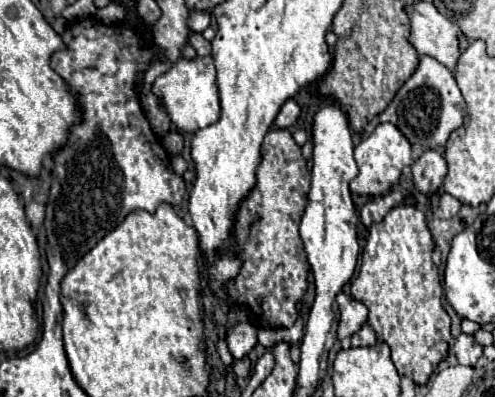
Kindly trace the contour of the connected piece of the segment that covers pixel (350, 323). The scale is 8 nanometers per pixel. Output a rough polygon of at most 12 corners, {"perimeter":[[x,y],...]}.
{"perimeter":[[337,294],[341,314],[337,336],[343,340],[367,322],[363,302]]}

